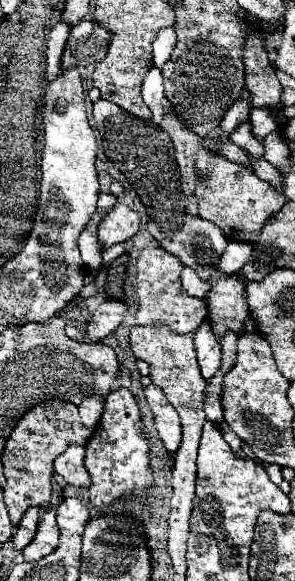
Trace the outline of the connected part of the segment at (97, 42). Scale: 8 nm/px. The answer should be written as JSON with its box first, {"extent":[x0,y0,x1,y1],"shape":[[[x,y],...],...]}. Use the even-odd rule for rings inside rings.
{"extent":[62,20,112,70],"shape":[[[82,20],[72,26],[62,54],[62,70],[98,64],[106,56],[108,36],[112,36],[112,32],[96,22]]]}

